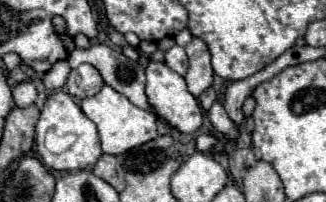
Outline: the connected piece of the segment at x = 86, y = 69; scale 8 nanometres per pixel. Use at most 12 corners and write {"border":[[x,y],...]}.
{"border":[[90,64],[70,70],[68,94],[84,100],[104,86]]}

